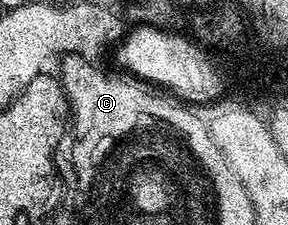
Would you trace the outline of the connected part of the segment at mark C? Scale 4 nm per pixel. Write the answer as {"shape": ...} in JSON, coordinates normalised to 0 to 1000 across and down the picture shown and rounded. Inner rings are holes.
{"shape":[[[236,236],[208,280],[201,351],[219,382],[222,418],[243,462],[247,507],[278,542],[278,600],[306,600],[306,618],[333,618],[333,582],[375,582],[399,604],[448,569],[472,533],[472,511],[528,493],[528,511],[556,511],[556,529],[597,529],[625,582],[653,582],[667,618],[667,653],[708,689],[708,707],[736,707],[736,582],[677,511],[656,462],[622,444],[608,422],[552,391],[535,369],[510,369],[476,333],[413,324],[385,333],[347,298],[330,298],[323,267],[302,244]]]}

